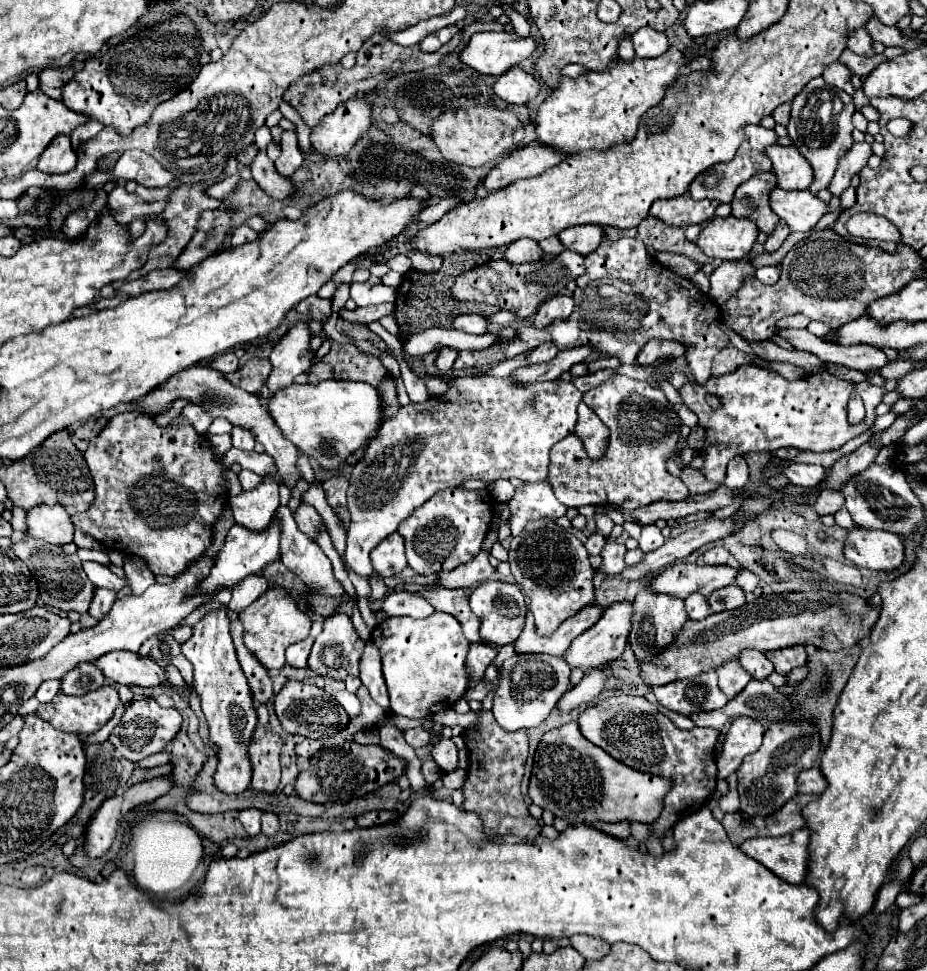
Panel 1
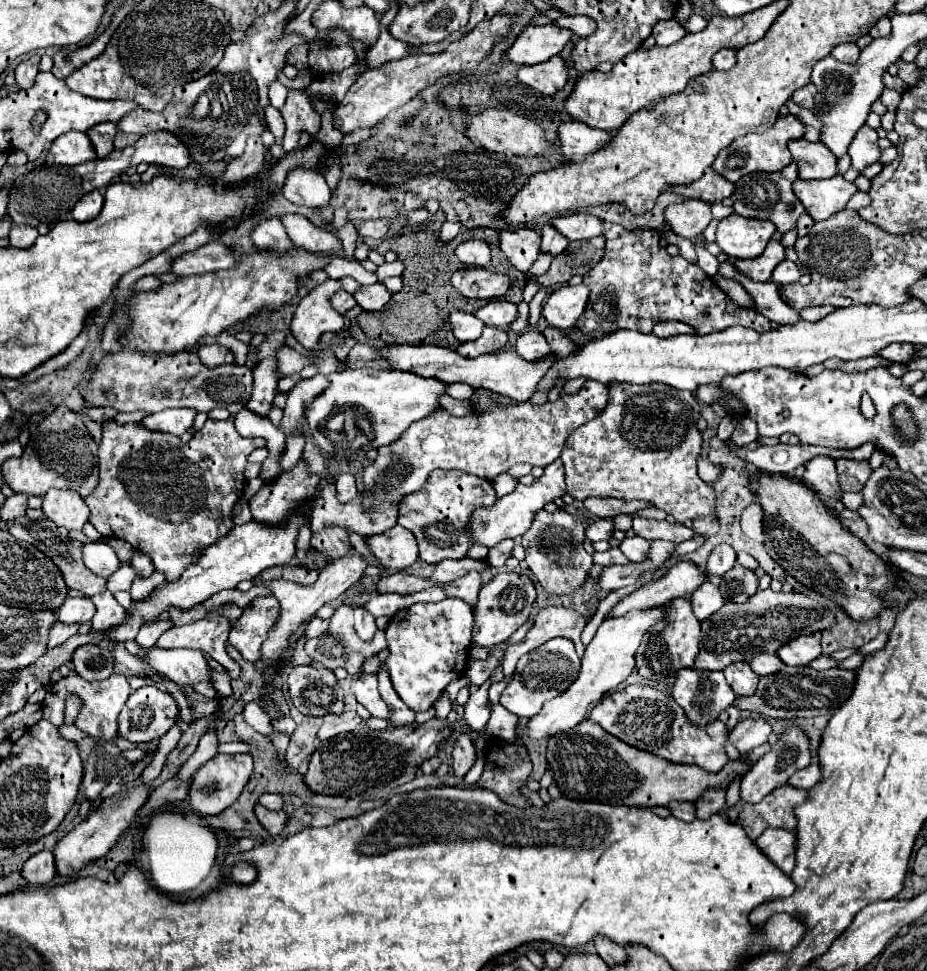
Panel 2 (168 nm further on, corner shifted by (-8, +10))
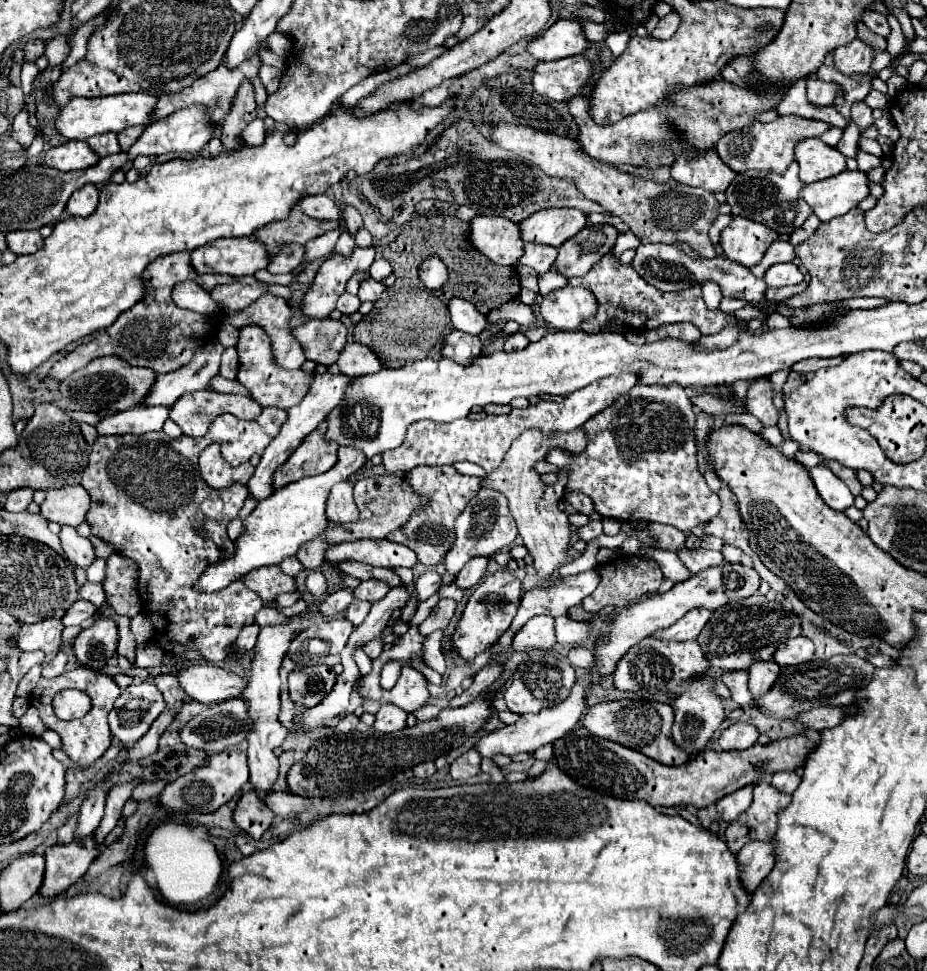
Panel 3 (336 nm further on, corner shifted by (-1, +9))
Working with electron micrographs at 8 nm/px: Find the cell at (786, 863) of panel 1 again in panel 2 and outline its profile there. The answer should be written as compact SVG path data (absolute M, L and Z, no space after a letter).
M765 829L755 841L755 845L787 875L795 867L795 843L795 833L785 829Z

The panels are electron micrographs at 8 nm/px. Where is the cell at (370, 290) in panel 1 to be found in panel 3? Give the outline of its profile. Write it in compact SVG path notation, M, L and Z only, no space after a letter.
M300 244L282 246L282 250L272 258L266 270L270 274L288 274L302 262L302 258L304 258L304 246Z

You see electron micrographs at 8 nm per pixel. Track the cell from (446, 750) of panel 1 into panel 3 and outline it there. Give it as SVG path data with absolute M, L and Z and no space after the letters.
M468 750L466 754L462 754L450 764L450 776L454 780L466 780L470 776L476 776L480 772L480 760L482 758L478 756L478 752Z

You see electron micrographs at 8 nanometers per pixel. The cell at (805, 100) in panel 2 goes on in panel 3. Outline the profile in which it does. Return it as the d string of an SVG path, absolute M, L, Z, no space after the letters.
M808 78L808 100L816 106L832 106L842 88L836 82L822 82Z

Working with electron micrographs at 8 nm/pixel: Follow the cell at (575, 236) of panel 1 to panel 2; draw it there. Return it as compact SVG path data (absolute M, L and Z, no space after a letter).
M571 213L565 217L557 217L551 221L569 241L581 241L581 239L593 239L597 235L603 235L603 221L589 213Z

